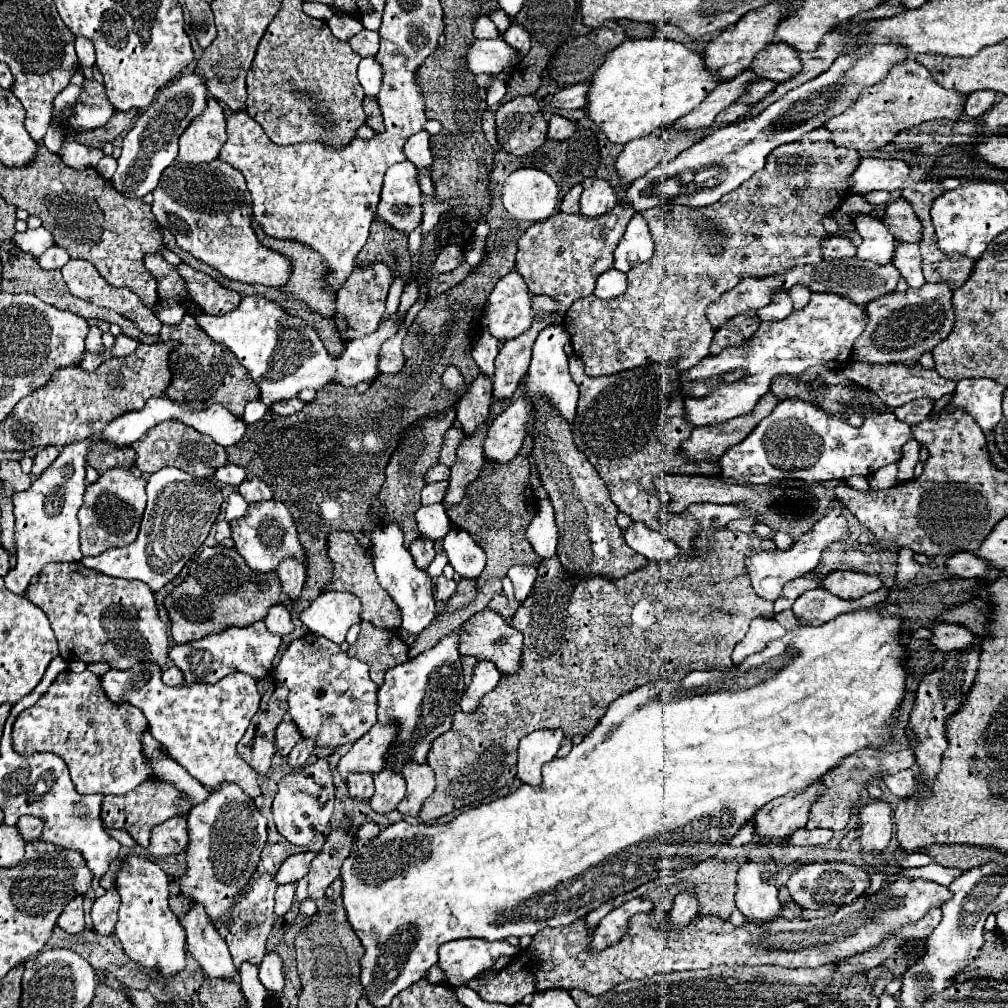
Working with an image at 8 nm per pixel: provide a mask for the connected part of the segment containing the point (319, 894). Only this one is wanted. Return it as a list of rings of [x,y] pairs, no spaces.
[[[334,829],[326,843],[324,849],[316,855],[312,861],[310,873],[296,883],[296,903],[304,903],[306,899],[318,901],[324,897],[326,887],[338,877],[340,867],[344,859],[350,853],[350,847],[354,845],[352,833],[346,833],[344,829]]]

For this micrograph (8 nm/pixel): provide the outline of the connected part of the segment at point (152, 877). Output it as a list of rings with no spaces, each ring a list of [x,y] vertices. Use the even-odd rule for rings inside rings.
[[[130,853],[130,857],[122,861],[116,889],[122,897],[116,929],[126,955],[146,969],[158,971],[166,979],[174,979],[186,965],[186,935],[178,923],[178,917],[168,907],[166,873],[154,861]]]

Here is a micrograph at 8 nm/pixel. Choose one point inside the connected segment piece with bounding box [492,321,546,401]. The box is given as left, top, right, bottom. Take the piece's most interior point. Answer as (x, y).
(512, 362)

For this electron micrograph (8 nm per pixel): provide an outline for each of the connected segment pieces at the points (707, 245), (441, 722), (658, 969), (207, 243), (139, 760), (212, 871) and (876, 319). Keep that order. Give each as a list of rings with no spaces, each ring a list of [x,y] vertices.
[[[820,127],[820,129],[814,129],[810,133],[806,133],[800,141],[796,143],[788,143],[784,147],[778,147],[776,151],[772,151],[772,155],[768,155],[768,161],[766,161],[766,167],[764,171],[760,171],[760,175],[754,175],[752,179],[748,179],[748,183],[742,183],[736,191],[724,195],[720,201],[708,205],[708,207],[686,207],[686,205],[660,205],[656,209],[648,209],[644,211],[644,219],[648,221],[648,227],[654,235],[654,241],[656,241],[656,251],[654,251],[654,257],[648,261],[648,263],[638,263],[636,267],[632,267],[632,271],[628,271],[628,289],[626,289],[626,295],[620,295],[612,301],[602,301],[598,297],[586,297],[586,299],[578,299],[572,303],[572,307],[566,311],[566,317],[564,317],[564,327],[570,335],[570,341],[572,341],[572,347],[574,347],[574,353],[584,361],[586,365],[586,373],[590,377],[598,377],[598,375],[612,375],[612,373],[620,373],[624,369],[634,369],[634,367],[640,367],[640,365],[648,365],[648,363],[662,363],[662,365],[668,365],[674,357],[680,357],[682,355],[682,371],[686,371],[688,367],[694,367],[694,363],[700,363],[704,359],[704,355],[708,355],[708,347],[712,343],[712,337],[714,337],[714,331],[706,319],[706,307],[714,301],[720,299],[720,295],[728,289],[734,289],[740,279],[744,277],[768,277],[768,275],[776,275],[776,273],[786,273],[790,269],[794,269],[796,265],[814,265],[814,263],[820,263],[822,261],[822,241],[826,241],[828,233],[822,225],[822,219],[830,213],[836,211],[836,207],[842,205],[842,201],[846,199],[848,195],[848,179],[850,175],[856,171],[860,163],[860,155],[848,147],[838,147],[836,143],[832,143],[830,139],[830,131]]]
[[[464,627],[444,635],[432,649],[408,659],[404,665],[396,665],[386,671],[384,685],[378,689],[378,723],[394,723],[398,727],[396,739],[392,741],[384,767],[400,773],[408,761],[426,763],[426,755],[432,741],[452,727],[452,717],[464,695],[462,661],[458,653],[460,633]]]
[[[900,877],[886,889],[880,889],[870,897],[856,899],[828,919],[786,921],[780,917],[772,923],[764,923],[764,927],[752,927],[748,921],[740,927],[732,927],[730,921],[722,921],[718,917],[694,917],[688,927],[674,929],[670,925],[670,915],[650,911],[634,915],[624,939],[600,953],[592,953],[588,949],[590,933],[586,933],[586,921],[576,919],[566,927],[538,931],[532,945],[526,951],[520,951],[510,965],[488,979],[472,979],[468,987],[488,1002],[514,1006],[528,993],[544,989],[570,991],[578,987],[590,995],[602,995],[624,981],[644,979],[656,973],[706,969],[712,965],[782,965],[790,969],[822,967],[878,947],[884,939],[896,935],[902,927],[920,921],[932,907],[940,907],[950,897],[952,891],[940,883]]]
[[[214,159],[212,163],[180,163],[180,161],[172,163],[172,167],[164,171],[158,187],[154,189],[152,213],[158,225],[168,229],[174,235],[182,251],[192,253],[196,259],[218,269],[228,279],[280,287],[286,283],[290,275],[288,259],[272,249],[266,249],[256,239],[256,231],[252,229],[252,197],[250,197],[250,191],[246,189],[244,175],[238,169],[224,163],[222,159]]]
[[[62,671],[56,681],[50,685],[44,697],[30,709],[26,709],[14,723],[12,743],[14,751],[20,755],[34,755],[34,753],[54,753],[62,757],[70,769],[74,787],[80,793],[104,793],[104,795],[126,795],[134,787],[138,787],[144,779],[152,777],[152,771],[142,755],[140,735],[148,727],[146,717],[128,703],[114,703],[106,695],[102,681],[98,675],[84,671]]]
[[[224,783],[218,791],[190,809],[188,813],[188,847],[186,871],[180,877],[180,891],[196,903],[202,903],[208,919],[216,923],[224,919],[234,899],[256,873],[260,853],[266,845],[266,819],[254,801],[232,783]]]
[[[948,281],[924,283],[918,289],[908,287],[906,291],[892,291],[882,295],[868,305],[868,327],[864,335],[856,339],[856,351],[852,353],[858,363],[868,365],[892,365],[900,363],[912,367],[918,359],[932,351],[940,341],[944,341],[954,327],[954,305],[952,305],[952,285]]]

